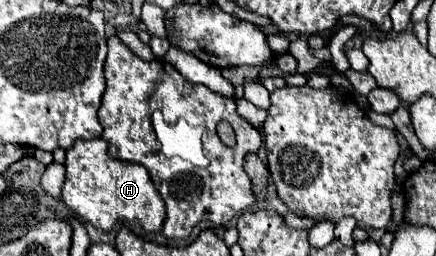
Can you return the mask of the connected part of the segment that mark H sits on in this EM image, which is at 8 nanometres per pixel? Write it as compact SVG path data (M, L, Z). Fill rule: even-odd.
M104 139L76 141L66 151L66 181L62 187L62 201L84 221L96 229L110 231L116 223L130 219L146 233L162 231L166 219L166 205L158 189L150 181L148 171L142 165L112 159L108 155L108 143Z

